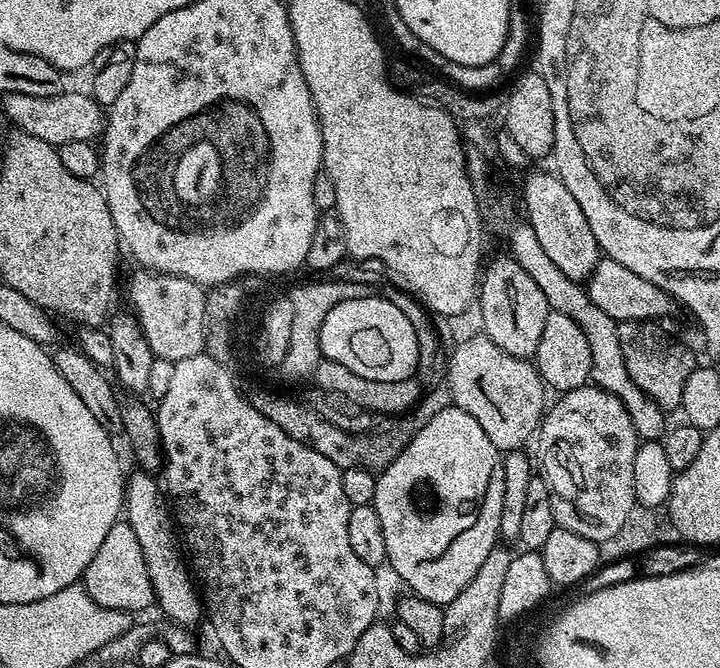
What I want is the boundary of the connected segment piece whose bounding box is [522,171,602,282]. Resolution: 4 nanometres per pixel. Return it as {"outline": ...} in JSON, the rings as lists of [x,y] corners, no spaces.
{"outline":[[[532,172],[525,178],[523,215],[538,237],[542,250],[546,250],[548,257],[558,265],[558,270],[571,280],[587,281],[602,258],[594,230],[590,230],[590,222],[586,222],[586,214],[582,214],[582,206],[578,206],[574,194],[566,190],[559,176],[548,172]]]}

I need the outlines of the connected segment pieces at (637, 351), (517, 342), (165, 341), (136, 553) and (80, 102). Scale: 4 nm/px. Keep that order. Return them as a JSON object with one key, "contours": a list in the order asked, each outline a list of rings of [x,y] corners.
{"contours":[[[[621,320],[618,323],[618,343],[622,346],[622,358],[634,386],[638,386],[638,390],[642,390],[642,394],[649,396],[659,408],[676,410],[682,402],[686,378],[690,378],[698,360],[692,357],[686,345],[667,336],[660,326],[650,320]]],[[[501,254],[483,265],[478,281],[478,308],[479,304],[483,335],[489,336],[494,346],[506,350],[506,354],[514,354],[514,358],[535,357],[550,309],[542,290],[538,290],[530,274],[512,256]]],[[[136,270],[128,280],[128,300],[155,359],[175,362],[205,351],[208,301],[201,285],[165,272]]],[[[127,522],[110,526],[102,546],[98,546],[98,554],[94,554],[94,558],[90,558],[90,566],[86,566],[82,583],[86,594],[90,594],[90,598],[94,598],[94,602],[103,608],[139,614],[143,608],[153,607],[156,592],[146,570],[142,546]]],[[[65,90],[59,92],[57,96],[51,96],[50,98],[34,98],[34,94],[5,92],[3,93],[2,100],[4,100],[5,114],[16,123],[15,127],[19,131],[26,133],[27,136],[42,138],[42,142],[53,146],[59,146],[66,142],[78,142],[79,140],[95,141],[103,133],[106,123],[105,109],[101,108],[100,103],[87,91],[71,92],[71,90]]]]}

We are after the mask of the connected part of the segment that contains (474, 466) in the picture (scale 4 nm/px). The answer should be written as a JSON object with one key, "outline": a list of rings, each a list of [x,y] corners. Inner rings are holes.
{"outline":[[[455,406],[442,410],[442,414],[418,430],[414,442],[390,462],[387,470],[377,475],[374,506],[382,522],[382,534],[386,534],[387,567],[392,567],[423,600],[448,605],[468,582],[476,579],[482,562],[486,562],[490,550],[497,547],[501,539],[502,496],[501,452],[466,410]]]}

